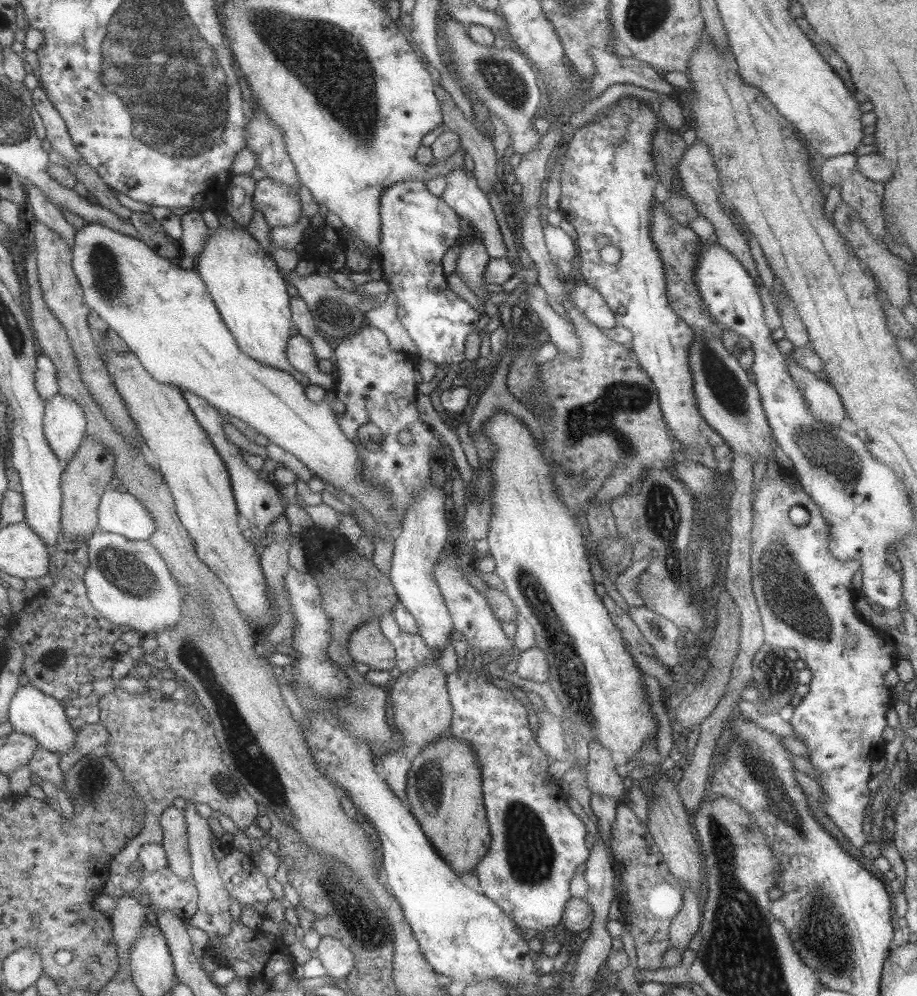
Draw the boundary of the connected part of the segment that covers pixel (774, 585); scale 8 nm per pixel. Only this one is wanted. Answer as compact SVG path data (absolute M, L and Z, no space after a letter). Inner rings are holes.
M778 475L776 479L762 479L759 482L758 488L755 491L754 501L752 502L752 527L750 530L750 573L752 591L756 600L756 605L759 611L759 616L761 619L762 629L763 629L763 642L769 646L774 646L775 648L793 648L797 653L798 658L803 660L806 667L810 670L812 674L811 681L808 683L809 692L803 696L799 705L793 708L793 714L791 720L789 720L789 726L793 729L793 733L797 734L798 740L800 740L803 745L805 745L805 750L807 751L807 759L809 759L809 764L813 769L819 771L818 783L821 787L822 792L824 792L825 801L821 801L821 808L825 812L825 816L829 818L829 821L839 829L839 832L843 837L847 838L851 842L852 846L860 849L865 841L865 814L872 800L873 793L867 789L867 780L872 776L869 773L870 764L872 760L879 760L884 757L884 749L886 747L886 741L881 737L883 734L883 729L887 726L885 719L887 709L889 709L893 703L891 702L890 689L883 684L883 679L885 678L885 673L887 670L894 668L894 664L897 661L898 655L895 650L896 643L899 642L898 637L894 633L882 632L876 629L873 625L864 621L864 619L859 615L857 611L853 608L853 590L851 590L851 577L857 570L859 570L860 562L858 560L837 560L829 551L827 544L827 525L820 516L820 508L817 506L816 502L813 502L809 495L803 492L801 485L792 488L790 484L787 484L781 475ZM791 506L803 506L809 514L809 520L802 527L793 524L789 519L787 512ZM846 632L854 634L856 638L855 644L849 648L845 646Z

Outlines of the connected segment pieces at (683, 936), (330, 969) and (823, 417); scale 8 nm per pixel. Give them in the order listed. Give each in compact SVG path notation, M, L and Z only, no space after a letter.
M687 887L682 888L683 902L673 917L668 932L670 944L679 948L681 954L702 921L702 901Z
M323 935L313 951L321 962L327 976L335 980L343 980L354 968L353 953L336 938Z
M789 361L786 369L802 392L809 412L825 424L839 426L841 420L846 417L846 412L833 385L817 379L812 372L795 361Z

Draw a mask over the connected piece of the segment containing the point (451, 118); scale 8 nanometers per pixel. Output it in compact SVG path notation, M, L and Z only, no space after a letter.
M438 82L434 83L433 88L440 104L442 124L459 135L460 147L474 162L472 176L475 177L478 188L485 193L496 189L496 194L500 194L503 171L497 166L491 140L463 117L449 93Z

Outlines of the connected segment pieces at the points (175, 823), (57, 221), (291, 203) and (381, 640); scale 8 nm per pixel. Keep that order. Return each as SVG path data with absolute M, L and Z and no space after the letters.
M171 805L162 811L158 821L163 832L161 846L166 854L166 864L179 880L188 880L192 872L183 810Z
M25 181L25 187L28 191L26 206L32 211L35 218L49 226L53 232L57 232L71 248L75 248L79 230L75 229L75 226L65 219L62 210L51 202L49 197L38 186Z
M267 178L256 183L251 209L263 215L270 228L293 226L301 216L301 204L296 188L273 183Z
M367 621L363 627L354 629L348 638L348 653L354 662L366 664L370 670L390 671L396 665L393 645L381 634L379 622Z

